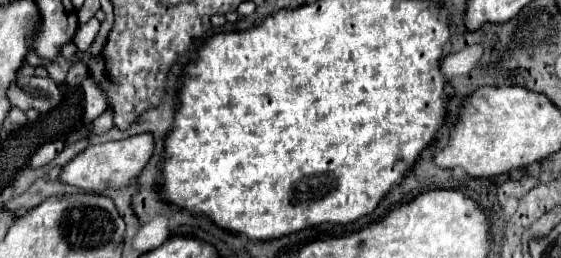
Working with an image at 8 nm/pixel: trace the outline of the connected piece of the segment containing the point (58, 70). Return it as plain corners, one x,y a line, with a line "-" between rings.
58,56
58,62
52,62
52,64
48,66
50,78
52,78
56,84
62,84
62,82
66,80
66,70
68,70
68,66
66,66
66,62
64,62
62,56

